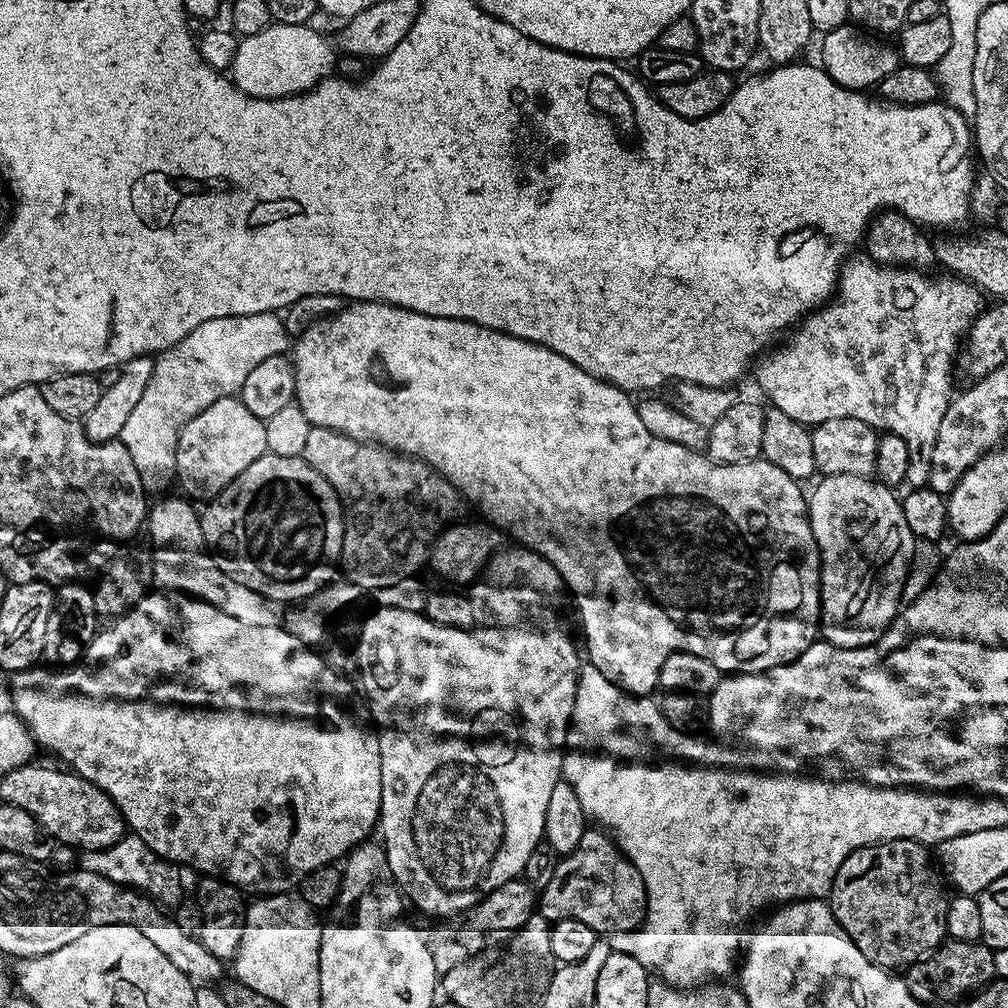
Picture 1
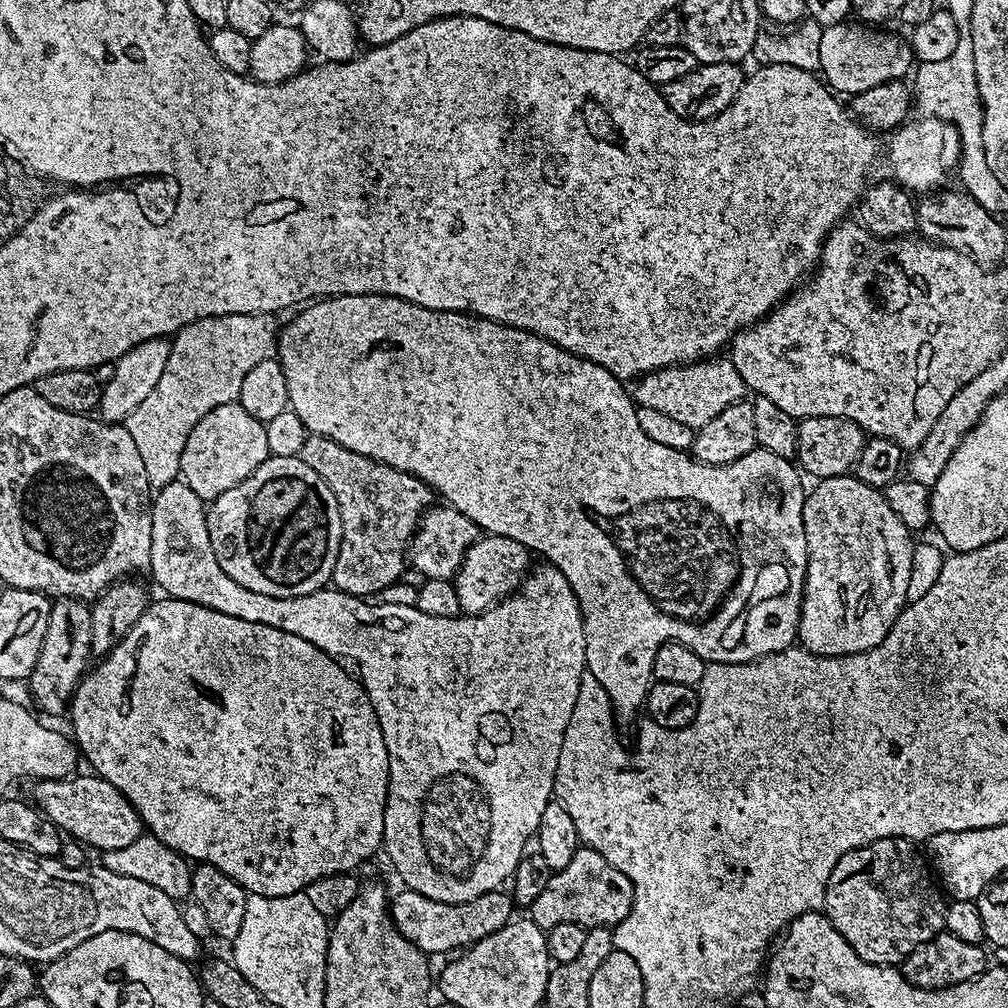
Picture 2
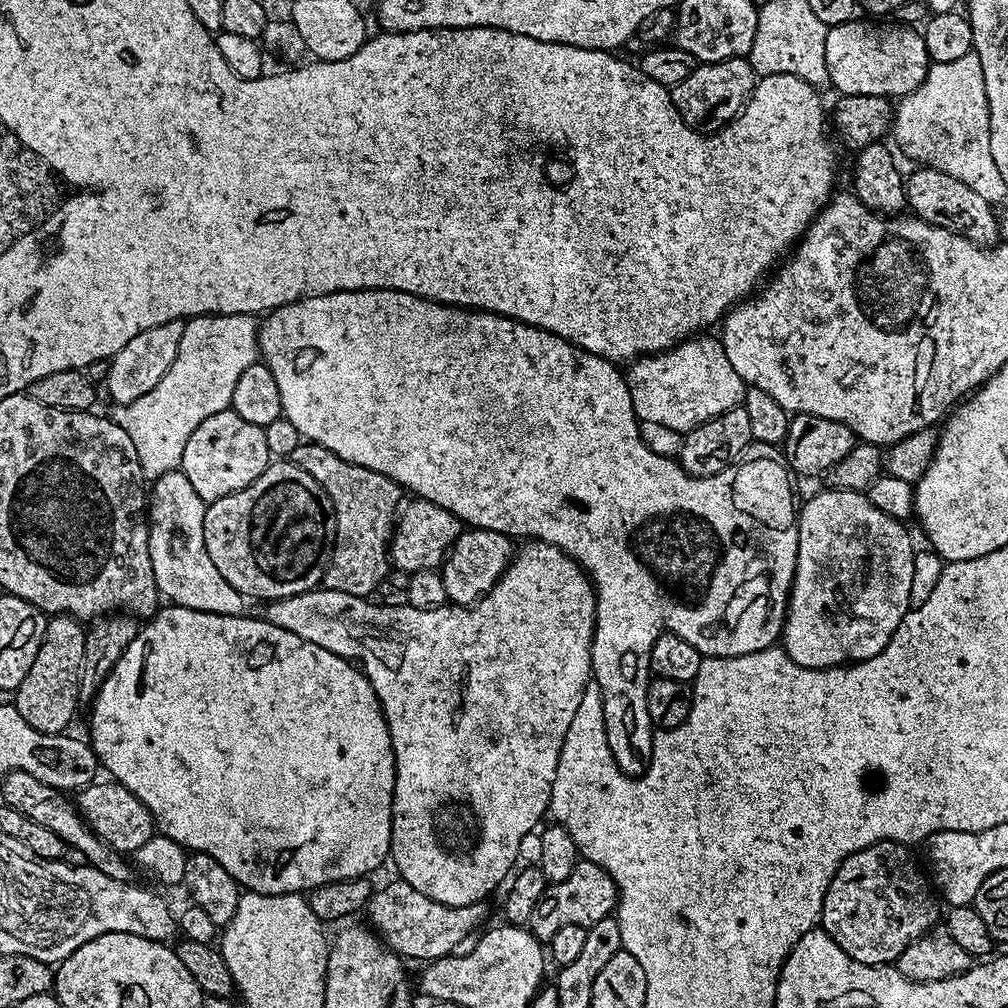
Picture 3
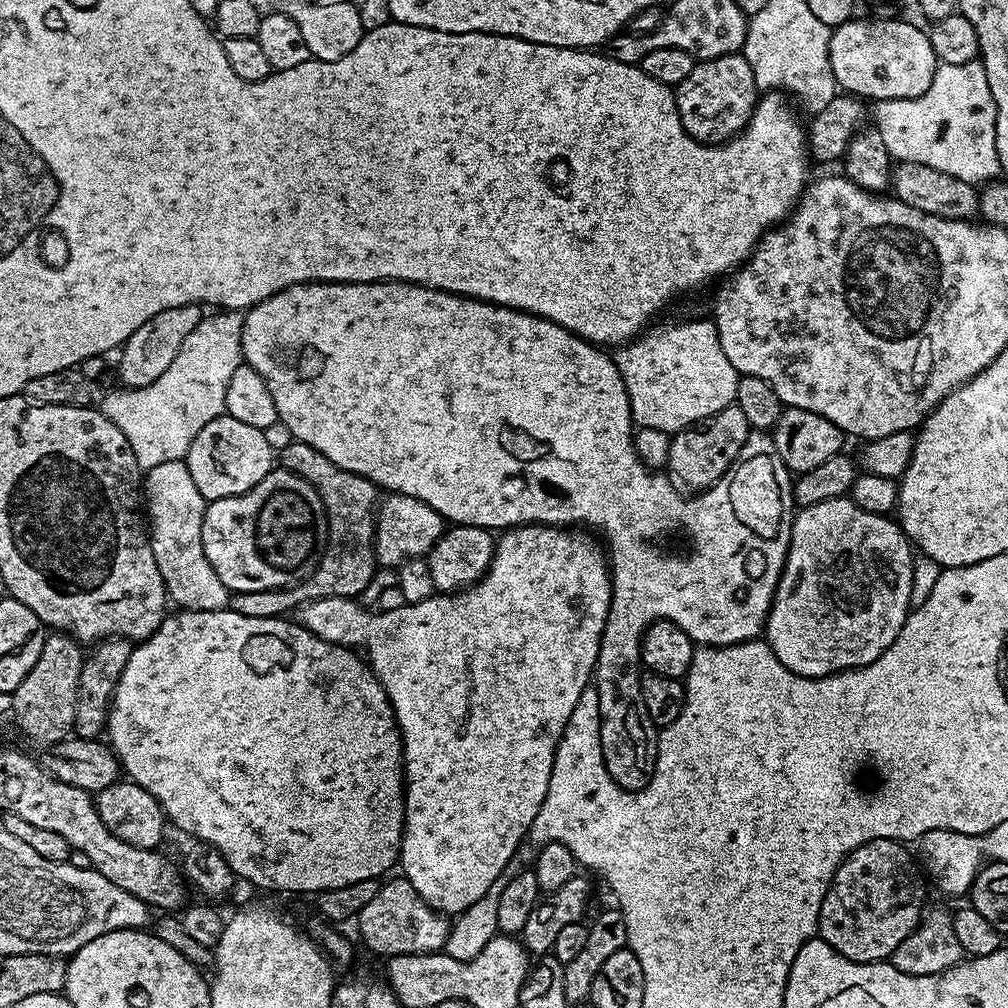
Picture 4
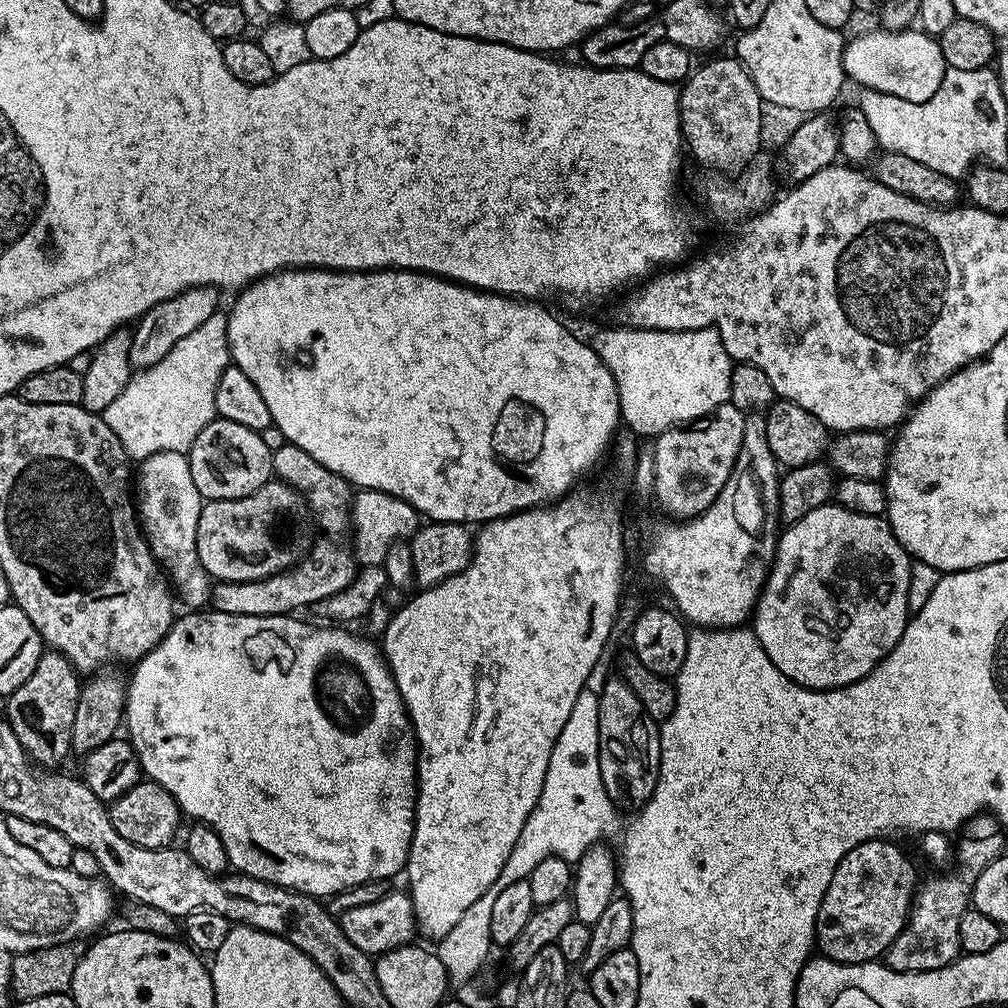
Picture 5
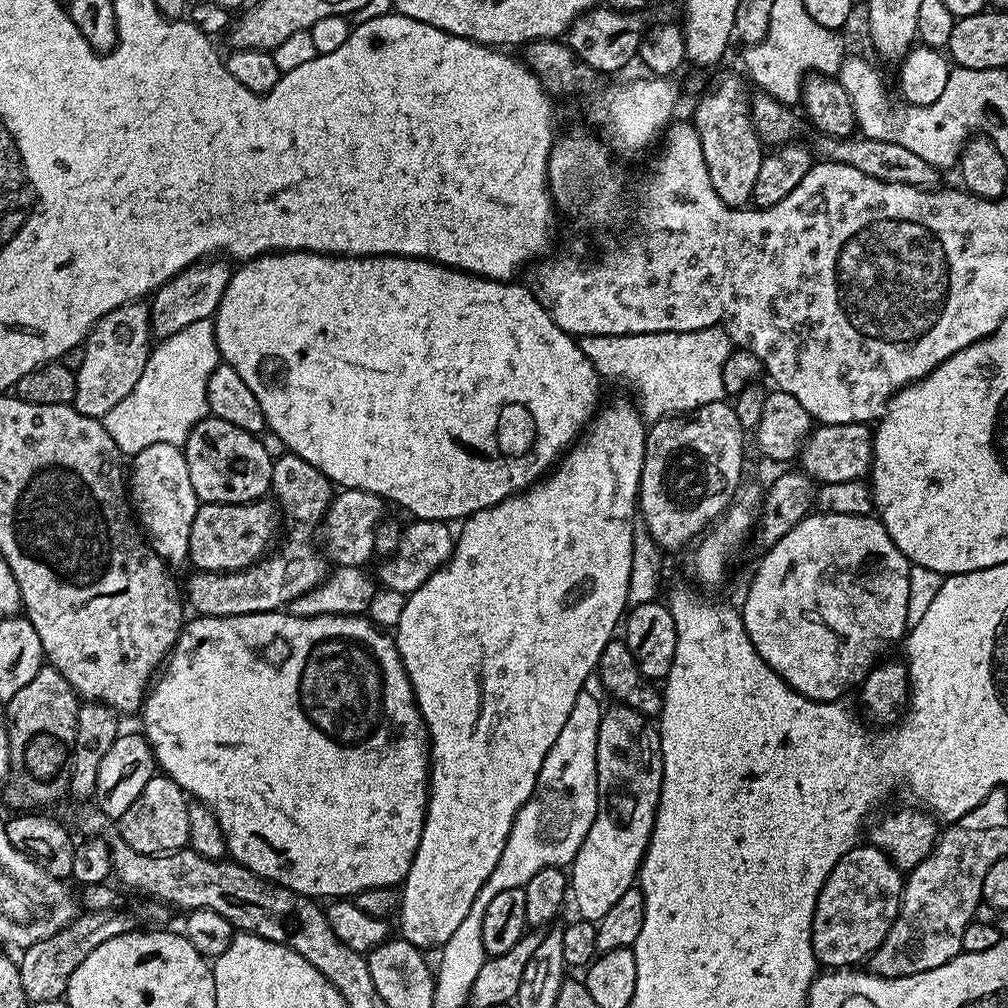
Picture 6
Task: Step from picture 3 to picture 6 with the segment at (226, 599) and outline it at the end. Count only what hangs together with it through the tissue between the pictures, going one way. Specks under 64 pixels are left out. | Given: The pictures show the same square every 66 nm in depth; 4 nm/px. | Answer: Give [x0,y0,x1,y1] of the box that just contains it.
[130,442,198,566]

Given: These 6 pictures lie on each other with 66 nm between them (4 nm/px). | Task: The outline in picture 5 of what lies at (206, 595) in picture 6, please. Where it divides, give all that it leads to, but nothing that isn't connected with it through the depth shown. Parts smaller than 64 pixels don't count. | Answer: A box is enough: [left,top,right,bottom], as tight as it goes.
[210,543,358,616]

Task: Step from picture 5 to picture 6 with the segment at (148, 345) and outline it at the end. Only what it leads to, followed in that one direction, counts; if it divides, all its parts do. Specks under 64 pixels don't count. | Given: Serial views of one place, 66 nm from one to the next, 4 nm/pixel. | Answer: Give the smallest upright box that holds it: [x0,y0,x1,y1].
[150,258,233,341]

